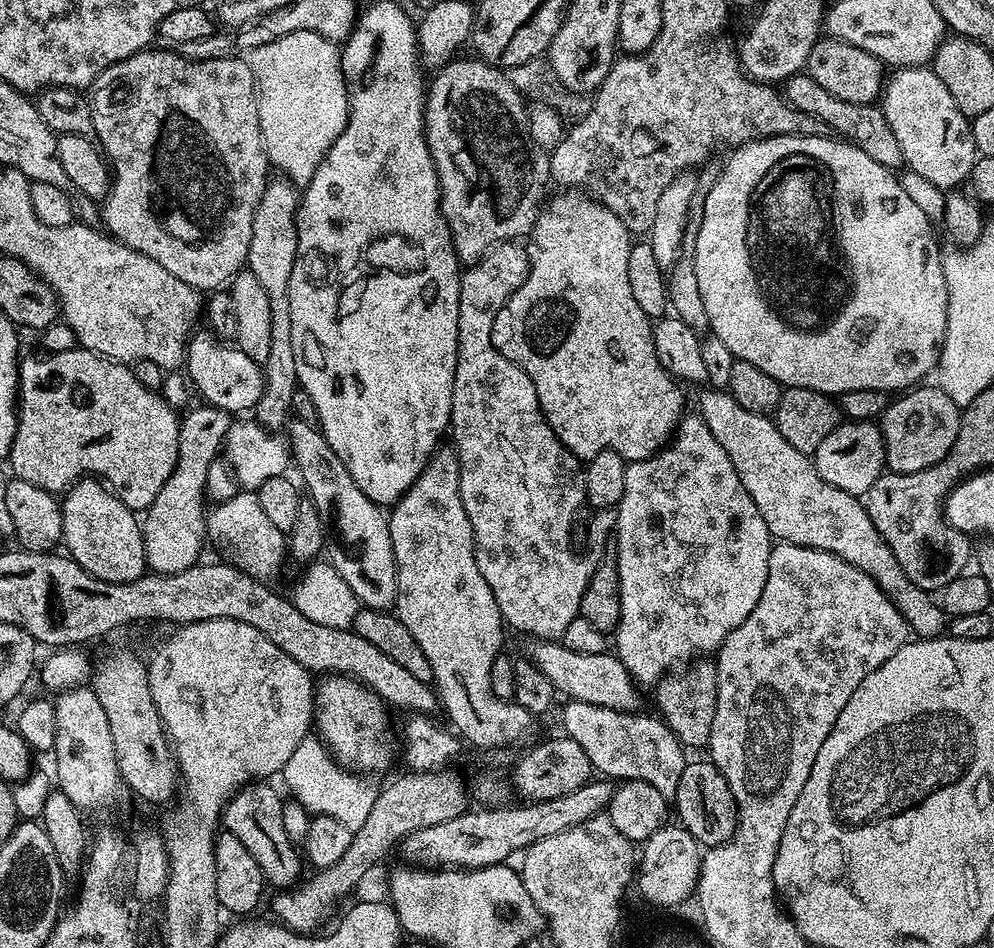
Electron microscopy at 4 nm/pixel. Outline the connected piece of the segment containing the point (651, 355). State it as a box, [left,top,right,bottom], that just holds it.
[492,190,685,462]

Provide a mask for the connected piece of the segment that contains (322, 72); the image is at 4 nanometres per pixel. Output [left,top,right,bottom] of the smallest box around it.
[250,30,348,186]

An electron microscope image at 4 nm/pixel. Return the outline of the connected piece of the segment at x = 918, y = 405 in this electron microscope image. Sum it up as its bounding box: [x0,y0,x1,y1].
[879,386,960,474]

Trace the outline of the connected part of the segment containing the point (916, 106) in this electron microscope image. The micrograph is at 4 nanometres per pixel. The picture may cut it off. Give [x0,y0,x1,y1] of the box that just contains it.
[882,67,978,190]

